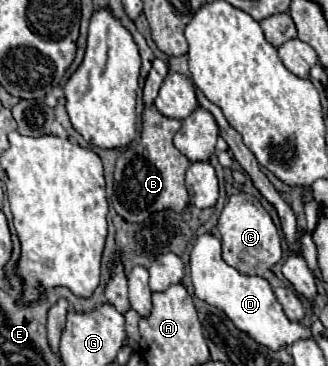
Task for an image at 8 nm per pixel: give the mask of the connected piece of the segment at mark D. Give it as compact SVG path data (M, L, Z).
M202 234L196 238L190 252L190 272L194 282L194 294L200 300L222 310L234 322L234 326L238 326L240 330L246 330L246 334L250 334L256 342L270 346L270 350L278 350L278 346L290 346L292 342L300 338L312 338L306 326L298 322L290 322L284 316L282 306L274 298L274 292L264 278L244 276L222 260L218 236Z

